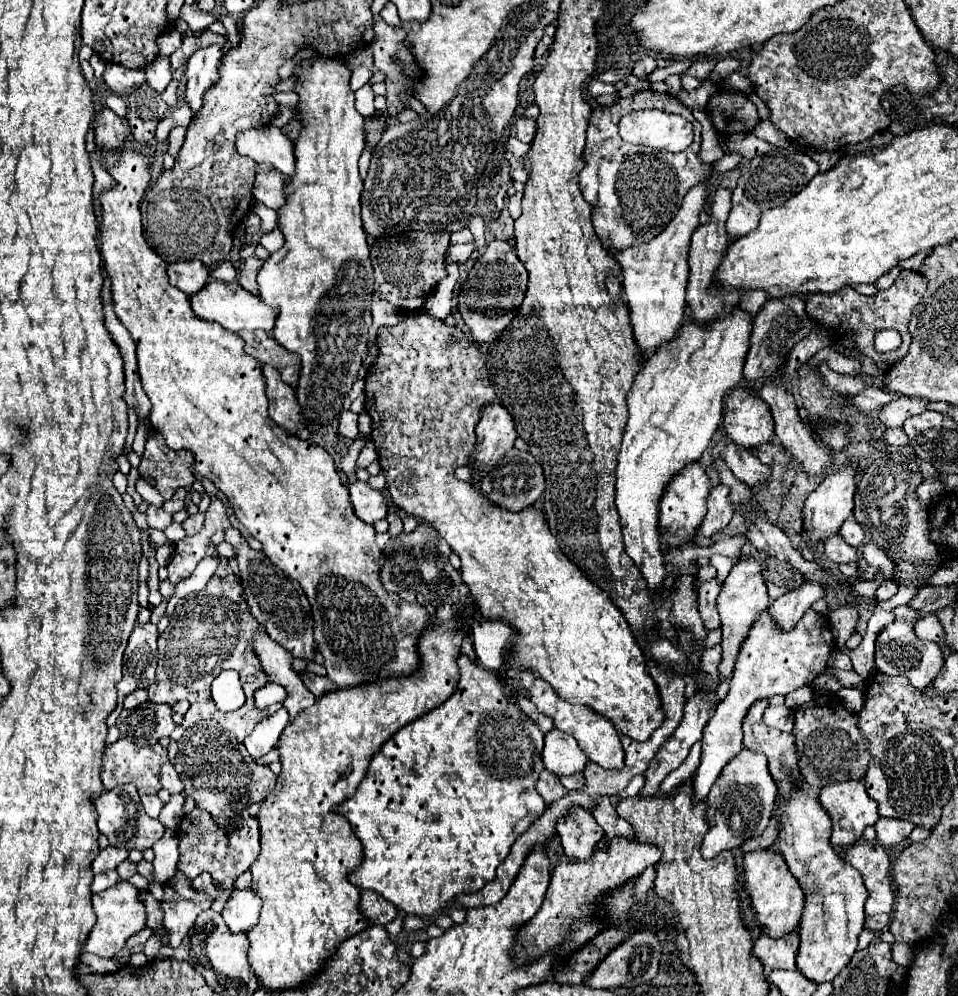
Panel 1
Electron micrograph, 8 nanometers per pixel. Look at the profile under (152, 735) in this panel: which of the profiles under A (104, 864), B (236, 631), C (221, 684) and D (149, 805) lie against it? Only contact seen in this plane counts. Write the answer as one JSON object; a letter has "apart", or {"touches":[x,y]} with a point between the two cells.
{"A":"apart","B":{"touches":[159,702]},"C":"apart","D":"apart"}

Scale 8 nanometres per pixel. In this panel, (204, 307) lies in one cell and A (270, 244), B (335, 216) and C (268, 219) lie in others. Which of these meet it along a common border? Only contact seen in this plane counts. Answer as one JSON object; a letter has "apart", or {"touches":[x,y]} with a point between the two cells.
{"A":"apart","B":{"touches":[270,306]},"C":"apart"}

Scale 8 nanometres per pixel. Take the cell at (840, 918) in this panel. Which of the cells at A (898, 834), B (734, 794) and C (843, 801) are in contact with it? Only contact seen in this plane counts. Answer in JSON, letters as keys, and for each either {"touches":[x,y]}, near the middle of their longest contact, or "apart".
{"A":"apart","B":{"touches":[773,808]},"C":{"touches":[830,820]}}

